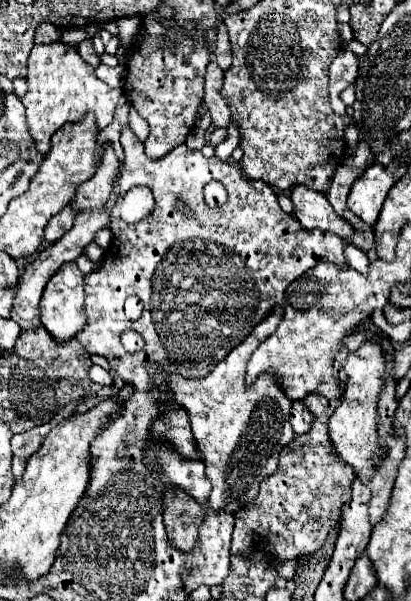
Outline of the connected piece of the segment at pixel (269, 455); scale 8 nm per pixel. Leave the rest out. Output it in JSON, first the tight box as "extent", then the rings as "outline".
{"extent":[161,306,295,512],"outline":[[[277,306],[251,334],[231,350],[223,362],[215,366],[215,370],[201,380],[179,378],[179,374],[163,372],[161,378],[171,392],[171,396],[189,412],[193,436],[197,448],[203,452],[207,478],[213,482],[213,490],[209,494],[209,506],[213,510],[229,510],[237,512],[247,508],[251,500],[259,492],[259,484],[277,470],[281,448],[291,442],[295,436],[289,424],[291,398],[275,386],[275,378],[267,378],[261,374],[251,386],[245,384],[245,370],[253,350],[275,332],[283,316],[283,308]]]}

